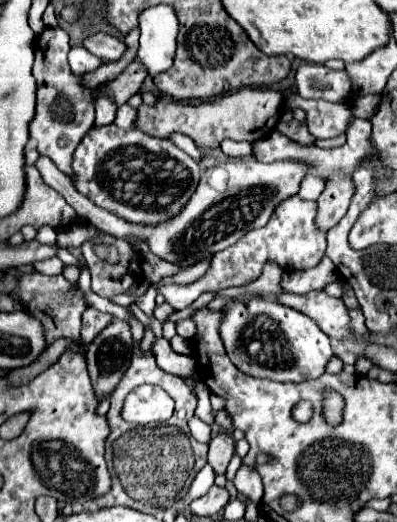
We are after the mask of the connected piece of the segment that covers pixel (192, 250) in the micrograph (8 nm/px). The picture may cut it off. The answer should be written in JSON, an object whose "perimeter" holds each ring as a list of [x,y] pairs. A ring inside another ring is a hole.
{"perimeter":[[[41,155],[37,161],[37,169],[41,171],[43,181],[51,185],[57,193],[61,193],[65,201],[73,205],[79,217],[87,219],[91,225],[99,227],[101,231],[111,233],[113,237],[137,235],[149,243],[149,249],[157,257],[175,263],[183,269],[191,267],[201,259],[215,255],[217,251],[231,247],[237,239],[241,239],[251,229],[265,227],[269,217],[273,215],[273,209],[277,209],[281,201],[297,195],[303,177],[309,173],[309,169],[305,169],[305,165],[299,165],[299,161],[261,163],[257,159],[247,159],[247,161],[221,163],[203,173],[197,191],[193,193],[193,197],[177,217],[157,227],[143,227],[143,225],[127,223],[125,219],[119,219],[113,213],[105,213],[105,209],[97,209],[97,205],[93,205],[85,195],[73,189],[71,179],[65,173],[61,173],[51,159]]]}

